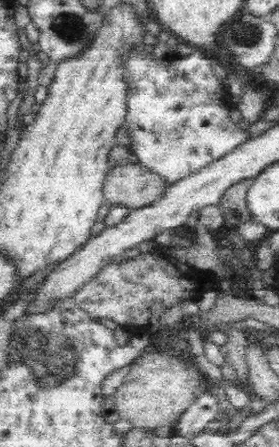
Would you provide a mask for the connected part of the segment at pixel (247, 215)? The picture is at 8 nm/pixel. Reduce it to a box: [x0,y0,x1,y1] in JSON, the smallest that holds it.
[218,178,255,228]

